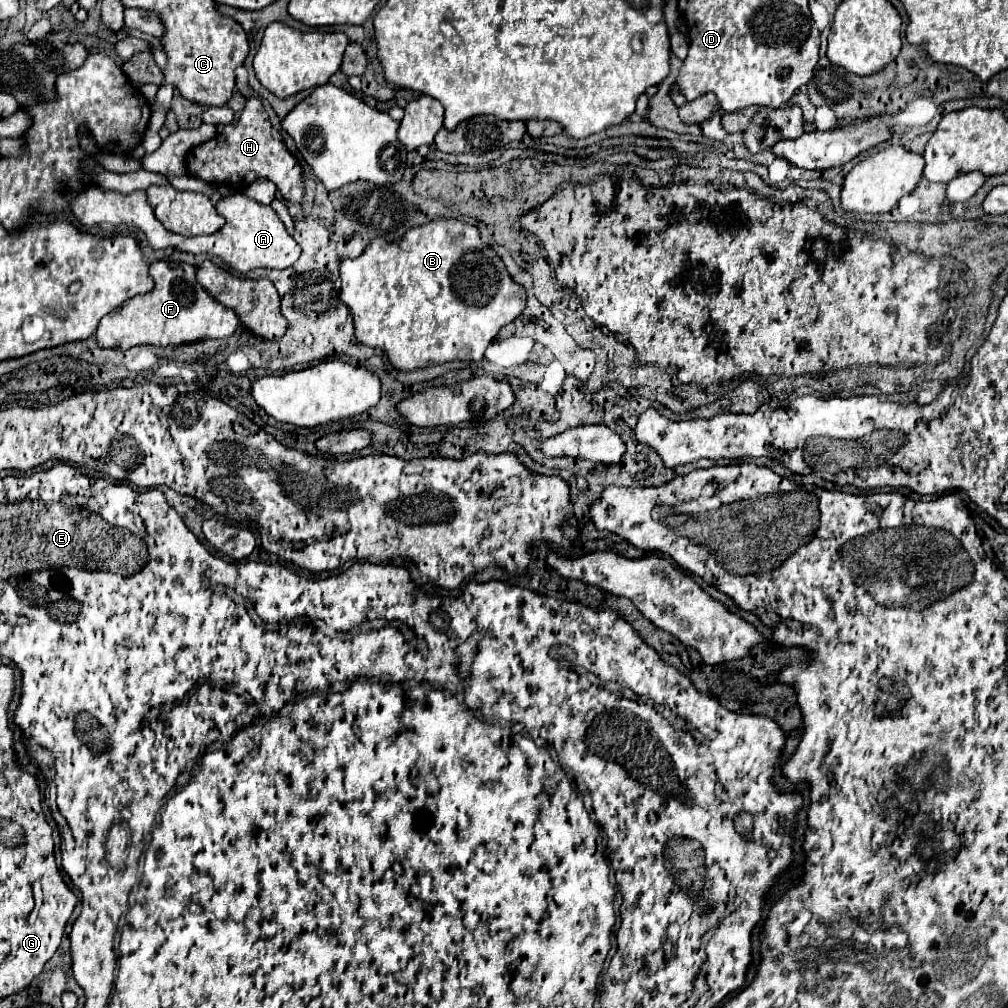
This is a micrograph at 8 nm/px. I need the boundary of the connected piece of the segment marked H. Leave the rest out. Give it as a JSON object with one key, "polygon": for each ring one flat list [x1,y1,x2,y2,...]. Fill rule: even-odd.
{"polygon":[[249,98,245,110,235,124,227,124,221,134,193,148,187,154,187,172,209,184,229,184,231,188,245,188,257,178,271,180,287,202,301,204,305,196,303,168,281,140,271,136,271,122,257,98]]}

